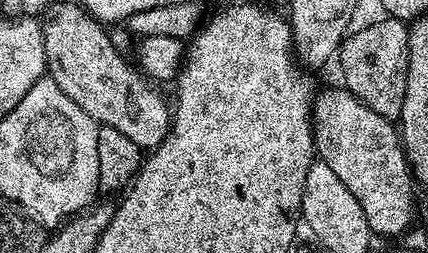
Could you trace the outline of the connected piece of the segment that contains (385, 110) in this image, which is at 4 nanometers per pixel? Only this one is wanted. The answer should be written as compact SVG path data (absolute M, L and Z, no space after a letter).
M381 18L375 24L351 31L338 50L337 63L342 63L344 87L364 106L376 110L386 120L394 122L401 117L404 106L404 82L408 78L407 21Z

